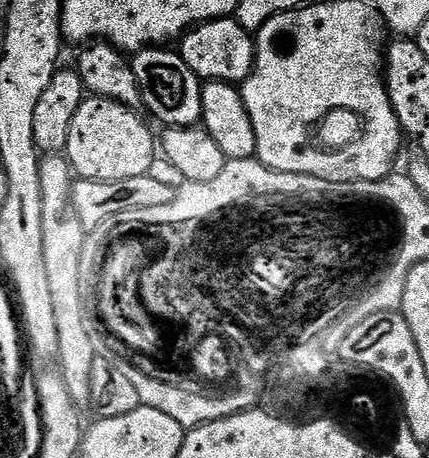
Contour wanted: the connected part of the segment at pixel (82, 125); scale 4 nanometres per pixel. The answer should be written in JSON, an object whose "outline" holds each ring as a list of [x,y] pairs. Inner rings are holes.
{"outline":[[[95,95],[85,96],[78,107],[78,115],[74,115],[74,123],[70,123],[70,139],[66,156],[73,174],[81,181],[117,181],[130,179],[133,175],[148,173],[153,161],[158,157],[158,141],[152,138],[152,129],[136,114],[137,110],[130,105],[123,105],[114,99],[106,99]]]}

